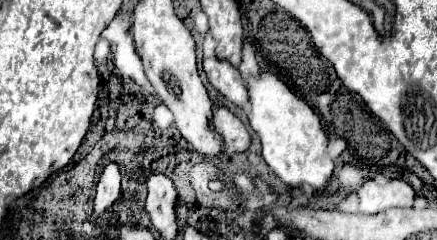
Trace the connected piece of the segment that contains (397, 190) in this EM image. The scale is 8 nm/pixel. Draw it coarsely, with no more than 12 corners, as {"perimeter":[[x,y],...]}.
{"perimeter":[[367,180],[357,190],[359,212],[409,208],[415,192],[405,180]]}

